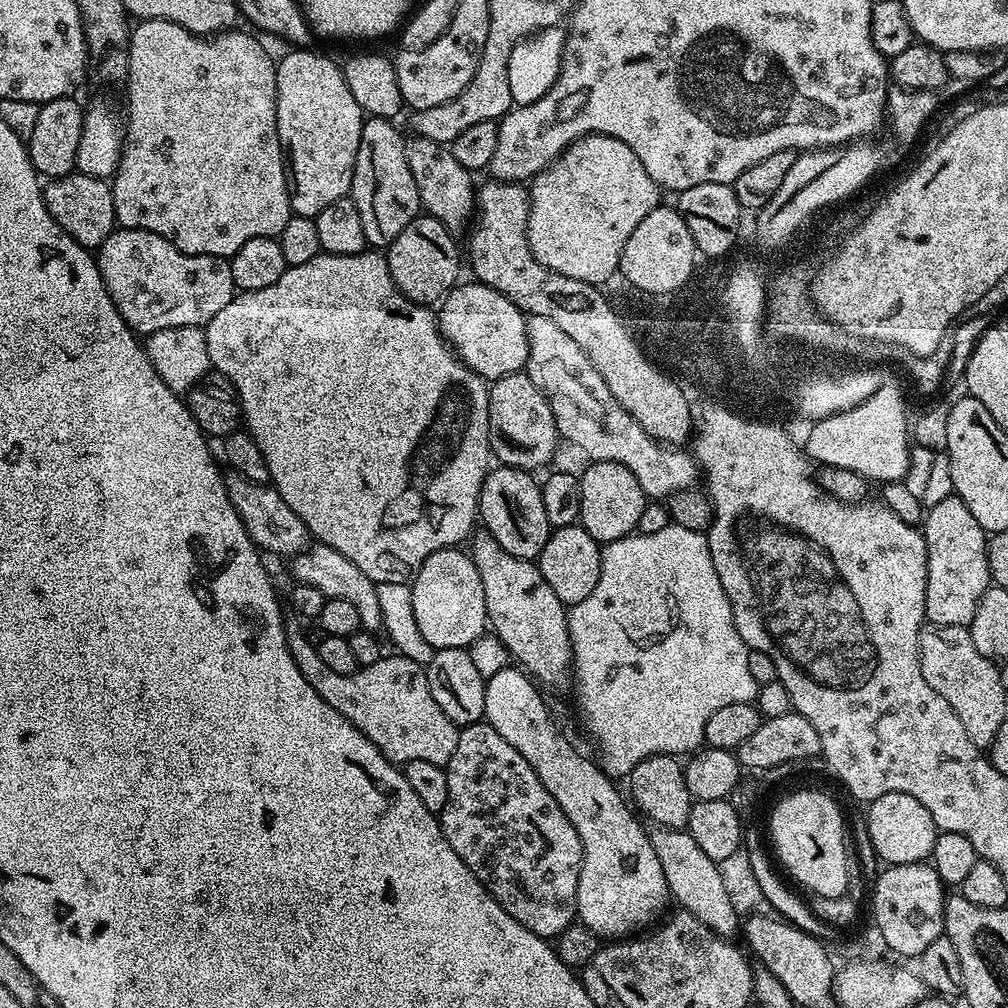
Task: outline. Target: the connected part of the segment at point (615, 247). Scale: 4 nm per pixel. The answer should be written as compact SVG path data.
M595 134L583 136L581 140L575 140L573 144L569 144L567 150L557 160L553 160L544 171L536 175L531 181L530 199L532 206L528 211L528 241L531 244L534 258L538 258L538 262L542 262L542 266L546 266L566 278L586 282L589 286L604 286L600 284L606 283L612 275L614 277L617 275L622 250L626 246L626 238L630 238L630 234L634 234L638 222L642 222L642 218L646 218L646 214L650 214L650 210L658 207L661 203L660 195L662 195L660 185L654 182L654 178L650 178L650 174L646 174L646 166L642 166L642 162L638 162L638 154L634 154L634 150L630 150L630 146L626 146L626 142L622 142L618 138Z

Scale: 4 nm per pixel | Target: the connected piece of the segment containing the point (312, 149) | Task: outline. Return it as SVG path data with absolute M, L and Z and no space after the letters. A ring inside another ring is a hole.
M313 50L290 51L279 57L276 66L276 125L290 169L292 211L297 216L315 218L330 206L330 202L338 202L351 193L354 162L358 158L366 113L354 102L354 94L350 94L350 86L346 86L344 70L339 63Z

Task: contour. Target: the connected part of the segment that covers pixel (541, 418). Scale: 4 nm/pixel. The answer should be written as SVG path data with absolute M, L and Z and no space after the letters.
M523 371L515 372L509 376L495 381L490 388L490 448L501 465L509 468L523 468L525 470L537 470L543 464L552 460L552 451L556 448L558 433L552 408L548 404L543 392L539 392L534 382Z

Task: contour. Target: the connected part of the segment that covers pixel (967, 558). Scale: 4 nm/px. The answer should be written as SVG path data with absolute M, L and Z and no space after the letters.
M948 494L929 510L922 531L928 551L928 597L924 603L927 623L971 625L978 602L992 584L988 565L989 537L955 494Z

